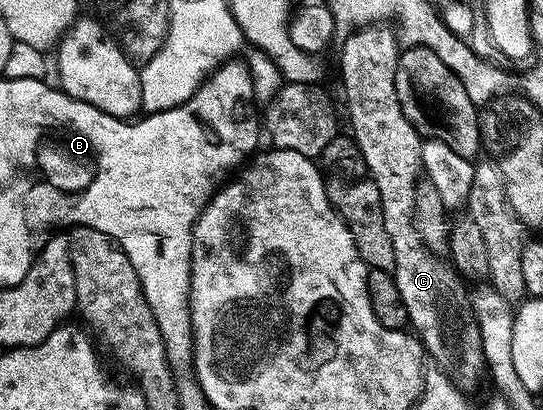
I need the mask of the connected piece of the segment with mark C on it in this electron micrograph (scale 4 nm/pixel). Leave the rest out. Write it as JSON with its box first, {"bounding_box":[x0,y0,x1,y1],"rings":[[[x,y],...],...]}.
{"bounding_box":[342,25,487,393],"rings":[[[386,25],[360,27],[349,32],[350,35],[342,43],[342,91],[346,94],[346,111],[350,114],[349,130],[354,140],[360,145],[360,153],[364,153],[367,172],[372,176],[376,189],[380,189],[380,201],[384,209],[384,229],[388,229],[388,237],[392,237],[392,249],[396,253],[393,277],[400,289],[400,297],[404,297],[404,305],[408,309],[409,326],[413,334],[422,340],[425,354],[434,358],[433,366],[443,371],[452,381],[452,385],[463,393],[471,393],[478,387],[482,375],[487,374],[484,345],[480,339],[480,325],[474,316],[474,305],[471,292],[466,292],[467,284],[461,275],[445,258],[433,255],[426,248],[424,238],[415,218],[415,203],[418,200],[418,186],[423,178],[422,145],[423,138],[418,130],[404,117],[404,109],[400,109],[400,101],[396,97],[396,65],[400,54],[400,46]]]}

